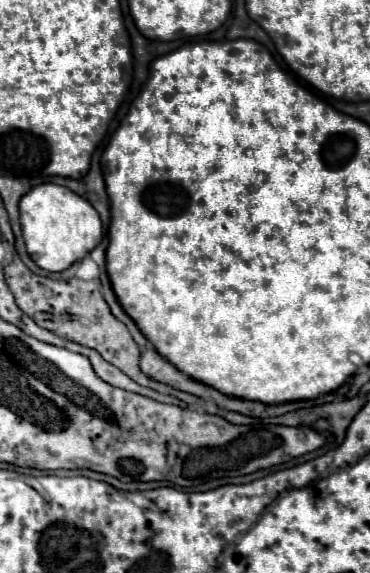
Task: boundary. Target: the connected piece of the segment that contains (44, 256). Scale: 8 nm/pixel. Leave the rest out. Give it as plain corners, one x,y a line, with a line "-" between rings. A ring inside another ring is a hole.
40,184
22,196
20,224
30,258
38,268
48,272
70,268
102,240
102,222
92,204
70,188
58,184

